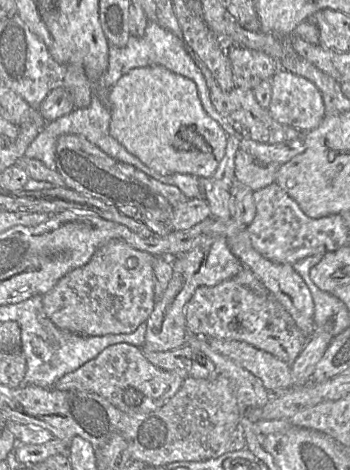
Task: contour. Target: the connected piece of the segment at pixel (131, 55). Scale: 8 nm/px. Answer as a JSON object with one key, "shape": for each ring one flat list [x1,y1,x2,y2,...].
{"shape":[[153,21,148,22,143,36,131,36,127,44,123,47,116,47,113,45,109,46,108,67,101,77,98,85,103,86,106,91,127,72,136,68,155,65,163,66,172,72,180,74,194,81,197,86,199,97,201,99,204,110,213,119,218,121,228,134,236,133,227,119,223,118,214,108,211,102,210,88,207,84,206,78,193,56,187,50,186,43,181,37]]}

